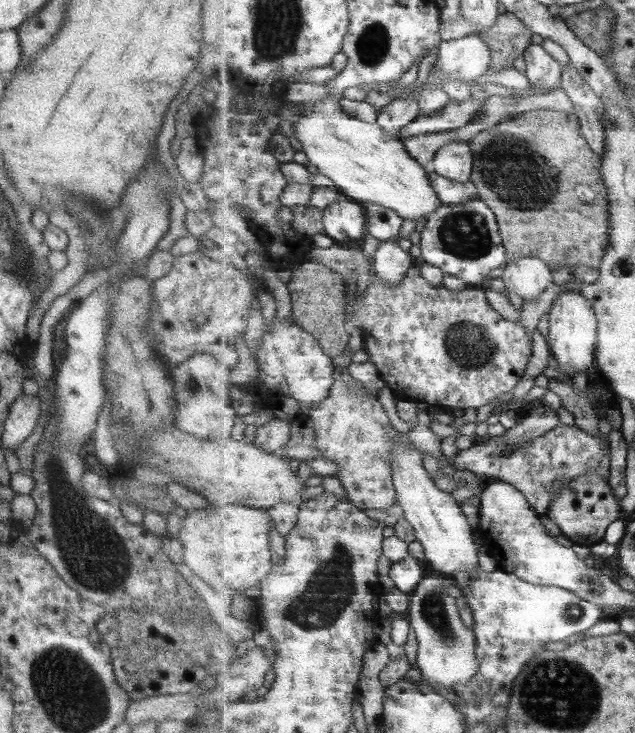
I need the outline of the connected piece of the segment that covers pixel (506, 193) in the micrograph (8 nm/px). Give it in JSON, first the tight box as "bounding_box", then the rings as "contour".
{"bounding_box":[469,109,612,271],"contour":[[[549,109],[521,112],[511,119],[496,124],[493,128],[482,130],[469,143],[471,152],[474,153],[474,171],[472,172],[471,181],[478,190],[478,198],[486,201],[496,214],[503,246],[506,248],[506,255],[509,261],[521,260],[522,258],[537,258],[543,260],[552,271],[559,270],[562,266],[577,266],[577,264],[596,269],[602,266],[610,243],[610,234],[612,233],[610,196],[602,175],[603,158],[590,147],[586,136],[583,134],[580,118],[575,113],[569,114]]]}

